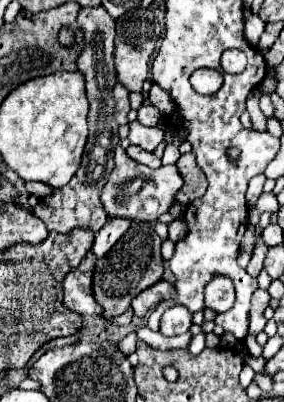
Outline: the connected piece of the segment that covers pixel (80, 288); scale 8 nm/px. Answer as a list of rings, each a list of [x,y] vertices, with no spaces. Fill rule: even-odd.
[[[88,252],[78,268],[72,268],[64,278],[64,306],[82,316],[100,316],[102,308],[92,300],[92,268],[96,256]]]

